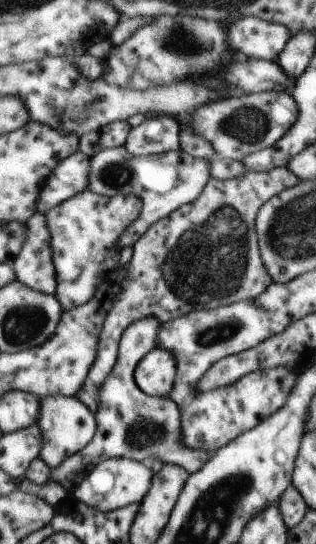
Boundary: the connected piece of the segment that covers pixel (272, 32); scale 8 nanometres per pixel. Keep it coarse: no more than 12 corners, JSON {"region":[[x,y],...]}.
{"region":[[242,18],[227,26],[230,46],[246,58],[274,60],[290,32]]}

